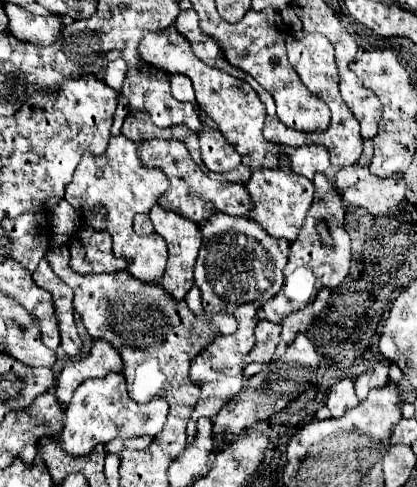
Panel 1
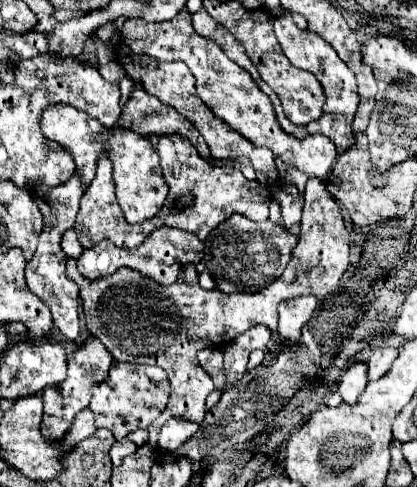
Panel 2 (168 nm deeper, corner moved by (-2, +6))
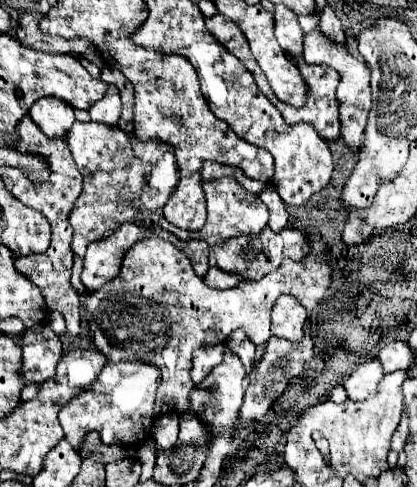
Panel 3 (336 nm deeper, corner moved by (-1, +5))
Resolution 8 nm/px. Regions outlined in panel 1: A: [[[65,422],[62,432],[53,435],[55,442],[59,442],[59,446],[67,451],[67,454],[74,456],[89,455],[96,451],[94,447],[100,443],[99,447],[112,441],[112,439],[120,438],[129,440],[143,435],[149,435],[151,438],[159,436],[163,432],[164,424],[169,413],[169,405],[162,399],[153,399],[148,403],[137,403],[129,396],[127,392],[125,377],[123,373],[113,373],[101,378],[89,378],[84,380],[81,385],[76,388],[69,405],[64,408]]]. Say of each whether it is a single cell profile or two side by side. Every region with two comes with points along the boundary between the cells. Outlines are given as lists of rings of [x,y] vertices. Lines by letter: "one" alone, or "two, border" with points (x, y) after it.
A: one

